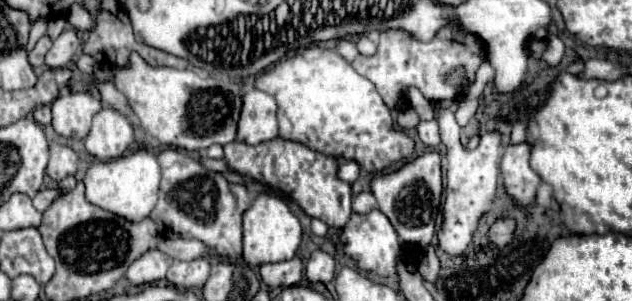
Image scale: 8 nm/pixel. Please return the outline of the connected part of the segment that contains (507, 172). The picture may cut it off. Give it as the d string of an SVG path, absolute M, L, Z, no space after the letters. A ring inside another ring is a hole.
M527 144L505 148L505 154L501 158L501 174L505 182L505 192L521 208L527 208L529 204L535 202L541 178L529 166L529 146Z

